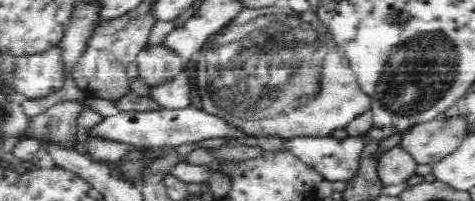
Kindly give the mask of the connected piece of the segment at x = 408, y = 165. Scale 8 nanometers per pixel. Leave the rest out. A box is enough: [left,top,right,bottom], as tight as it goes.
[377,144,418,185]

